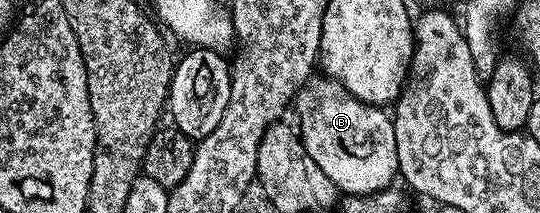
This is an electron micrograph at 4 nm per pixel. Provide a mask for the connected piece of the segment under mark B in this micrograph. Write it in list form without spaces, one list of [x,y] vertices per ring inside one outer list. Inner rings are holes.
[[[321,80],[307,81],[292,101],[293,108],[298,108],[296,125],[302,145],[316,161],[316,167],[320,167],[343,194],[364,196],[393,186],[399,171],[391,114],[385,108],[366,105],[349,96],[336,81]]]

